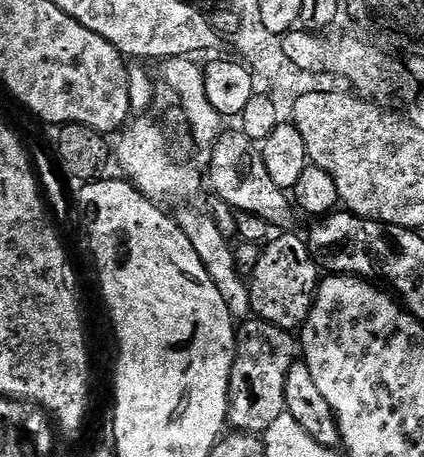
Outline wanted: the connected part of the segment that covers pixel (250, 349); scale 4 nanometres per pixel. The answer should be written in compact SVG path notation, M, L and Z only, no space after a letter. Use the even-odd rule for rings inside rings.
M260 317L244 320L237 332L237 361L229 386L228 422L238 432L268 431L281 415L286 414L287 375L298 362L299 339L294 332L284 331Z

